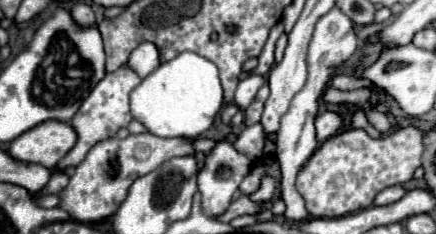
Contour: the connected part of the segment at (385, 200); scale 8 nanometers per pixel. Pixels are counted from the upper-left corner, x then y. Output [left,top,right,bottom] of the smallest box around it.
[375,186,405,206]

